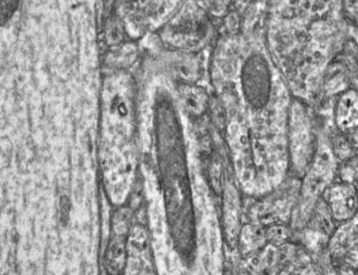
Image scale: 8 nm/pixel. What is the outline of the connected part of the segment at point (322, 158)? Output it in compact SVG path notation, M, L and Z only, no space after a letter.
M317 124L315 127L315 152L301 179L298 202L292 209L288 227L291 238L301 231L314 216L314 208L326 188L337 181L342 162L333 151L331 137Z

